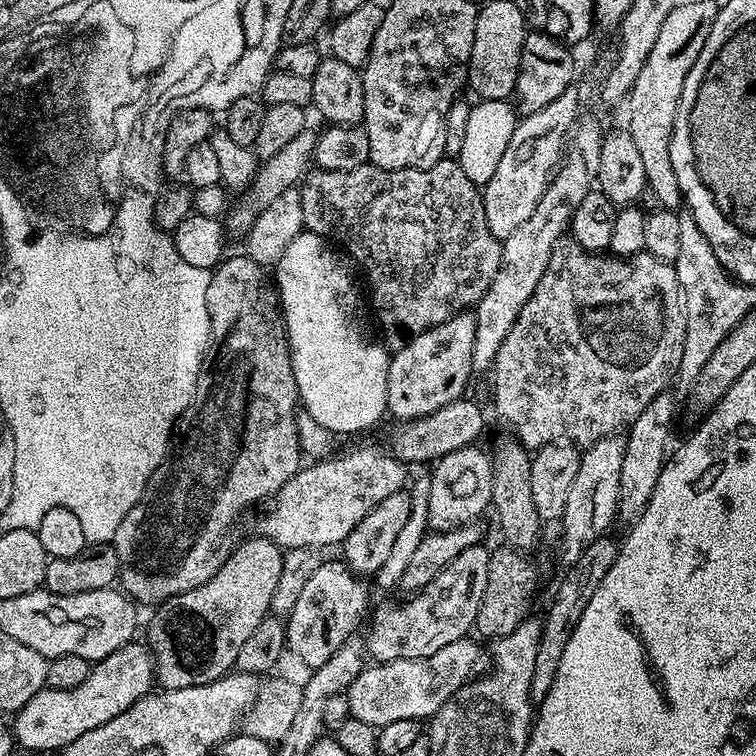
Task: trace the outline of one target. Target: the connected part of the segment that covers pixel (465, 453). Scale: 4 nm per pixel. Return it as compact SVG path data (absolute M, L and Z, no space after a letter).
M480 446L459 448L435 461L430 472L428 526L434 532L449 532L463 524L479 521L492 502L492 457Z

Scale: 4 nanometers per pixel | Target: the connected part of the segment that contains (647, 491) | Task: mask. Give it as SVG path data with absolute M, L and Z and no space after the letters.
M665 390L638 414L638 418L626 429L626 439L624 441L624 457L622 458L622 478L618 482L620 487L620 501L616 507L619 519L627 522L634 522L644 513L644 507L650 502L650 494L654 494L654 486L658 486L658 474L662 474L664 462L669 455L668 435L672 432L672 419L676 416L676 404L672 401L671 391Z

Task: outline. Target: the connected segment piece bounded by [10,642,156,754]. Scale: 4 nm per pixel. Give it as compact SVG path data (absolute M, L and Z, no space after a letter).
M133 642L122 646L104 660L95 661L82 686L70 690L46 686L34 694L11 721L15 743L32 752L59 753L60 749L74 742L74 738L82 738L86 730L98 730L102 722L110 722L110 718L122 714L122 710L130 710L134 702L149 695L154 688L155 674L156 666L147 643Z

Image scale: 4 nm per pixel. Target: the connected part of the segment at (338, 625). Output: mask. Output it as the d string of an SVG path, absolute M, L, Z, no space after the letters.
M343 562L320 563L302 589L294 610L286 617L287 651L293 652L302 663L309 664L309 669L322 666L322 662L359 629L356 627L368 608L368 588L363 583L367 584Z

